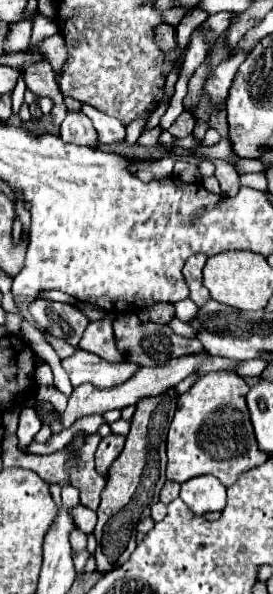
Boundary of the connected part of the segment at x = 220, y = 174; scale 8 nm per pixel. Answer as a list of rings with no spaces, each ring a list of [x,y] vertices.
[[[208,157],[197,158],[200,160],[209,160],[214,164],[217,169],[217,175],[215,175],[215,177],[220,183],[220,188],[223,196],[236,196],[240,188],[239,174],[232,165],[221,159],[212,159]]]

